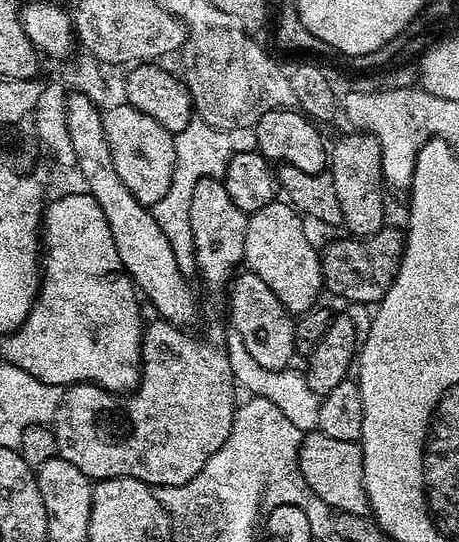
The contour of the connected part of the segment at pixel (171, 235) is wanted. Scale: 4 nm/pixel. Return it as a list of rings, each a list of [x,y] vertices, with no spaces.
[[[191,120],[190,125],[174,136],[176,146],[176,166],[172,174],[172,186],[168,186],[168,194],[160,202],[152,205],[156,222],[160,222],[160,230],[164,230],[164,238],[172,242],[172,254],[176,254],[176,262],[183,276],[195,275],[194,239],[192,238],[192,222],[190,207],[192,206],[192,190],[196,190],[196,182],[200,178],[222,178],[226,175],[226,167],[236,151],[231,133],[221,132],[208,126],[203,120]]]

